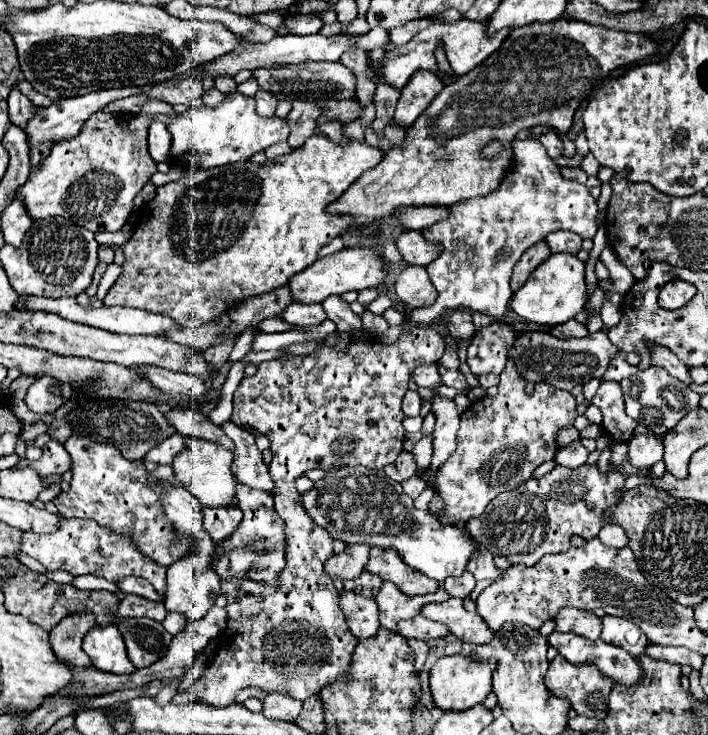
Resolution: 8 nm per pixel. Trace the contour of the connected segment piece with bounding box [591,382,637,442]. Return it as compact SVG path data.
M601 382L591 404L603 412L603 430L615 442L627 442L633 438L637 422L625 414L623 392L617 382Z

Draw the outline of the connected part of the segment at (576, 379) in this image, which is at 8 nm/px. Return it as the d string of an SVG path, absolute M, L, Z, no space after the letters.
M603 326L597 334L585 338L559 340L545 332L525 332L519 334L515 346L509 350L509 358L513 356L519 370L529 382L549 382L559 390L573 390L575 386L583 386L591 378L601 378L607 370L611 356L617 354L617 346L607 338L607 326Z

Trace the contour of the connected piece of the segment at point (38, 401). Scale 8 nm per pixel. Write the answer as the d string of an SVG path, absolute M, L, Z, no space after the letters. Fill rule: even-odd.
M43 376L29 388L23 402L31 412L43 416L55 412L59 406L69 402L71 396L73 396L73 388L69 388L69 384L61 384L51 376Z

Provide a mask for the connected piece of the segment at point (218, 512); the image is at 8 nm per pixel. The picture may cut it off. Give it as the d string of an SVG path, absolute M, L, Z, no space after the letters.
M201 508L203 510L203 524L213 542L225 540L241 522L239 508Z

